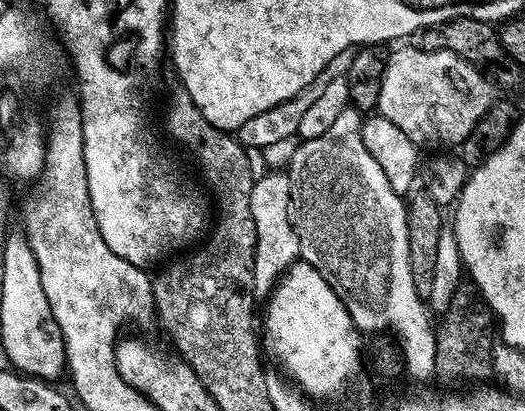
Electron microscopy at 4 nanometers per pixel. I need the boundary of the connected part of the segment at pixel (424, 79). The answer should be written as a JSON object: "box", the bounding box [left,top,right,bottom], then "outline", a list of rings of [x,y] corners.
{"box":[377,46,496,150],"outline":[[[413,46],[390,52],[390,61],[384,70],[384,82],[380,86],[380,102],[377,115],[388,119],[402,130],[419,149],[454,150],[470,139],[474,128],[496,101],[495,81],[481,68],[470,64],[463,56],[451,52],[425,52]]]}

